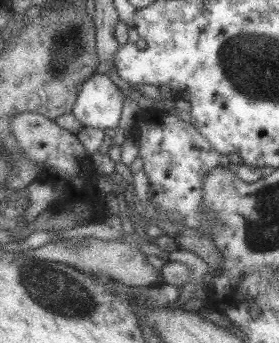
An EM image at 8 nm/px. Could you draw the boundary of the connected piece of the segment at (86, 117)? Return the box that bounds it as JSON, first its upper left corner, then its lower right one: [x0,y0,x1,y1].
[71,75,123,129]

